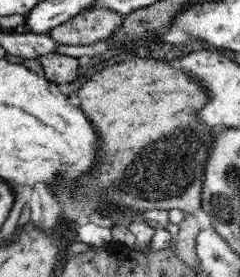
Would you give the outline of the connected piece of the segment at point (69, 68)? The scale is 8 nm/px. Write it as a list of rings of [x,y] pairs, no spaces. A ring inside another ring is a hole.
[[[51,52],[38,57],[43,67],[43,78],[53,84],[68,84],[79,75],[79,60],[69,55]]]

